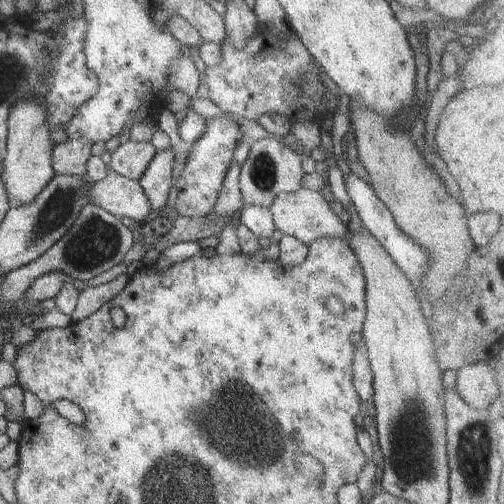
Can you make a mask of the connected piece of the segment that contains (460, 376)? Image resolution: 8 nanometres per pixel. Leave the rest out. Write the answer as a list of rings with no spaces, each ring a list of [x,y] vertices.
[[[480,361],[457,370],[456,390],[472,408],[488,408],[498,398],[498,382],[498,371]]]

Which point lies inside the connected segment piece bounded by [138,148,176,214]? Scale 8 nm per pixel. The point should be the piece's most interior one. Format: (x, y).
(156, 182)

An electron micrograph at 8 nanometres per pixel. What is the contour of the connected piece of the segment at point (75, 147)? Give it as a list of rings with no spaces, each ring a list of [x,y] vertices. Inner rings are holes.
[[[82,136],[78,140],[54,145],[51,165],[56,175],[86,176],[87,162],[92,156],[92,142]]]

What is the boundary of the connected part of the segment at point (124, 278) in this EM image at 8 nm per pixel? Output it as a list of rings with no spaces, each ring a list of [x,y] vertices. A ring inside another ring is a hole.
[[[120,274],[108,283],[96,287],[80,286],[80,293],[77,300],[77,307],[72,313],[72,323],[80,322],[100,310],[104,304],[110,304],[128,284],[130,277],[127,274]]]

